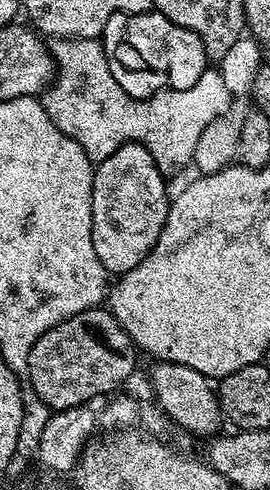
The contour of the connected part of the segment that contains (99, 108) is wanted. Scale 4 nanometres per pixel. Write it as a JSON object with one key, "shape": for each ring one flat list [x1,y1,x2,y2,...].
{"shape":[[57,37,52,40,52,43,51,56,55,68,55,78,43,95,45,112,49,114,53,124,63,134,79,144,94,161,111,157,111,153,115,153,115,149,119,149,125,143,143,143,151,153,155,165,161,170,161,174,172,177,176,171,181,171,185,166,193,163,195,145,199,145,199,137,203,133,203,129,207,129,207,125,212,119,218,119,220,115,230,110,231,96,227,86,223,83,220,70,207,69,199,77,199,81,195,81,195,85,191,85,191,89,159,91,147,99,133,99,121,88,119,81,115,81,109,59,105,56,105,44,100,38,66,39]]}

